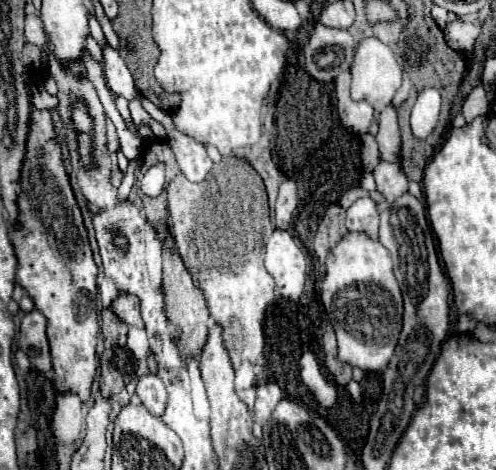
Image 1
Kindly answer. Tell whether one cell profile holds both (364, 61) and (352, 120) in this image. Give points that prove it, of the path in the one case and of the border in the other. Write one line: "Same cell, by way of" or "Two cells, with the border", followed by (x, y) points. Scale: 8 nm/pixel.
Two cells, with the border (350, 70), (352, 77), (352, 83), (350, 86), (350, 96), (355, 101), (365, 101), (366, 104), (370, 105), (370, 108), (374, 109), (376, 115)

